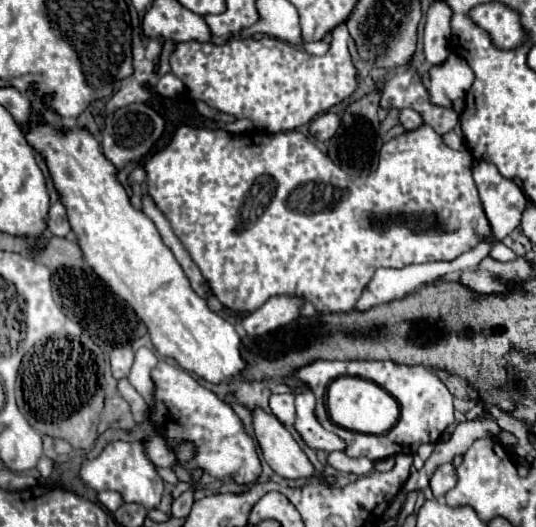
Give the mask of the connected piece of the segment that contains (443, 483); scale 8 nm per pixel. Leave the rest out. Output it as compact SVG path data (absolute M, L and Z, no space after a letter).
M445 463L441 465L433 477L429 479L431 481L431 491L435 497L443 497L451 487L455 487L457 483L457 473L455 473L455 467L451 463Z

